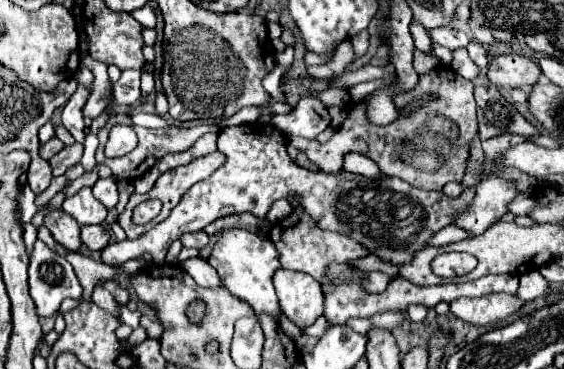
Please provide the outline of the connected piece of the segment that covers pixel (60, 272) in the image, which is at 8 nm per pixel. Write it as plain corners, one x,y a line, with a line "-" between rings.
35,241
33,253
31,253
31,263
29,263
29,293
35,301
37,315
51,317
59,311
63,299
67,299
67,297
81,299
83,289
77,281
77,275
75,275
71,263
67,263
65,257
59,257
55,251
51,251
43,241

